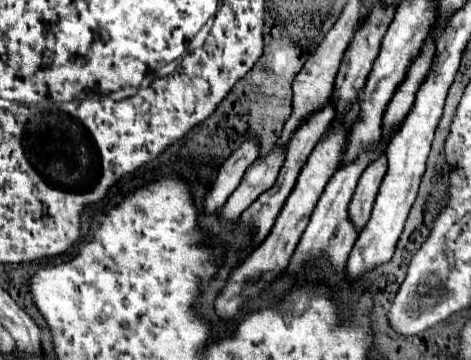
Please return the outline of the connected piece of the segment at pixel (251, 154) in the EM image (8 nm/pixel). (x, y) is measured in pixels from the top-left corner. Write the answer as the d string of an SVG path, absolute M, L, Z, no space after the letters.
M247 140L241 144L241 148L237 148L219 168L219 174L215 178L215 182L211 184L209 192L203 198L203 212L205 214L213 214L215 210L219 210L227 198L233 194L233 190L239 186L247 166L259 156L259 148L257 142Z

